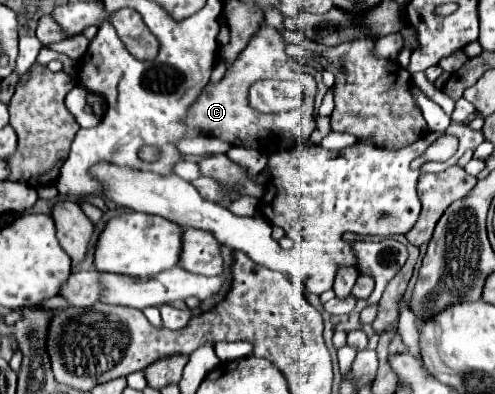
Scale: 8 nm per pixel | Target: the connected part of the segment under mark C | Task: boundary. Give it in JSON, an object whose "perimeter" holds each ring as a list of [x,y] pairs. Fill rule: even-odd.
{"perimeter":[[[266,25],[258,31],[258,35],[250,41],[250,45],[236,57],[232,67],[218,83],[208,83],[206,89],[198,95],[198,101],[190,105],[190,113],[186,113],[186,125],[196,129],[198,135],[218,133],[220,141],[226,141],[234,147],[248,147],[256,149],[262,155],[276,153],[278,149],[302,149],[308,145],[312,131],[316,129],[314,117],[314,97],[316,97],[316,81],[308,73],[298,73],[292,67],[292,57],[284,53],[286,41],[282,35]],[[262,79],[300,79],[304,85],[306,101],[296,111],[284,113],[260,113],[250,107],[248,103],[248,89]]]}

